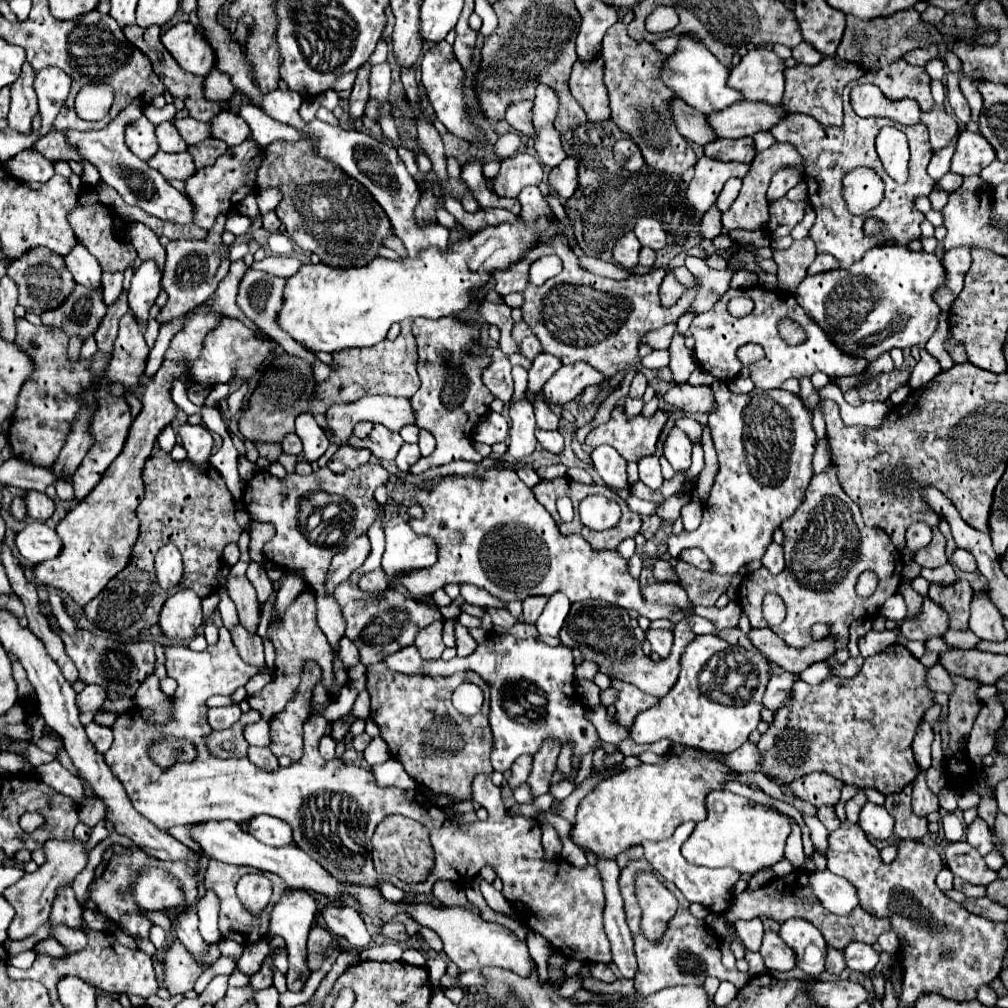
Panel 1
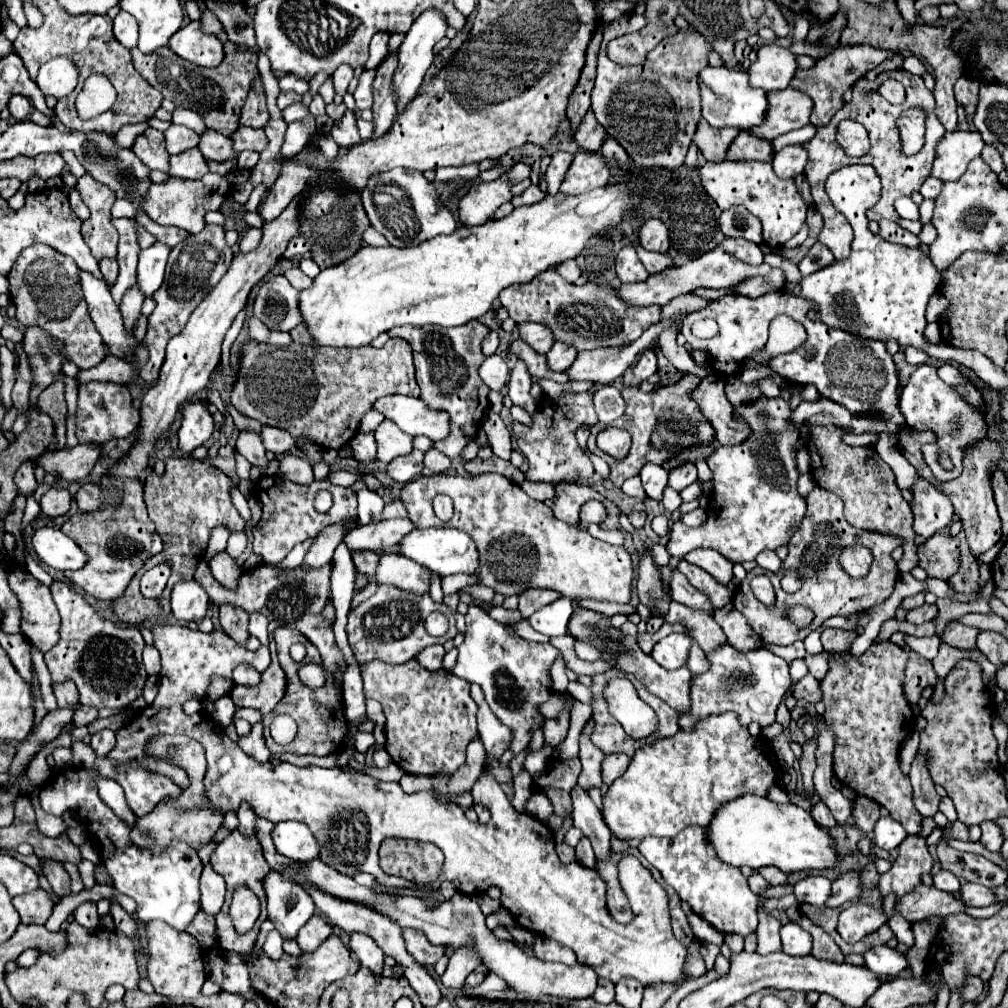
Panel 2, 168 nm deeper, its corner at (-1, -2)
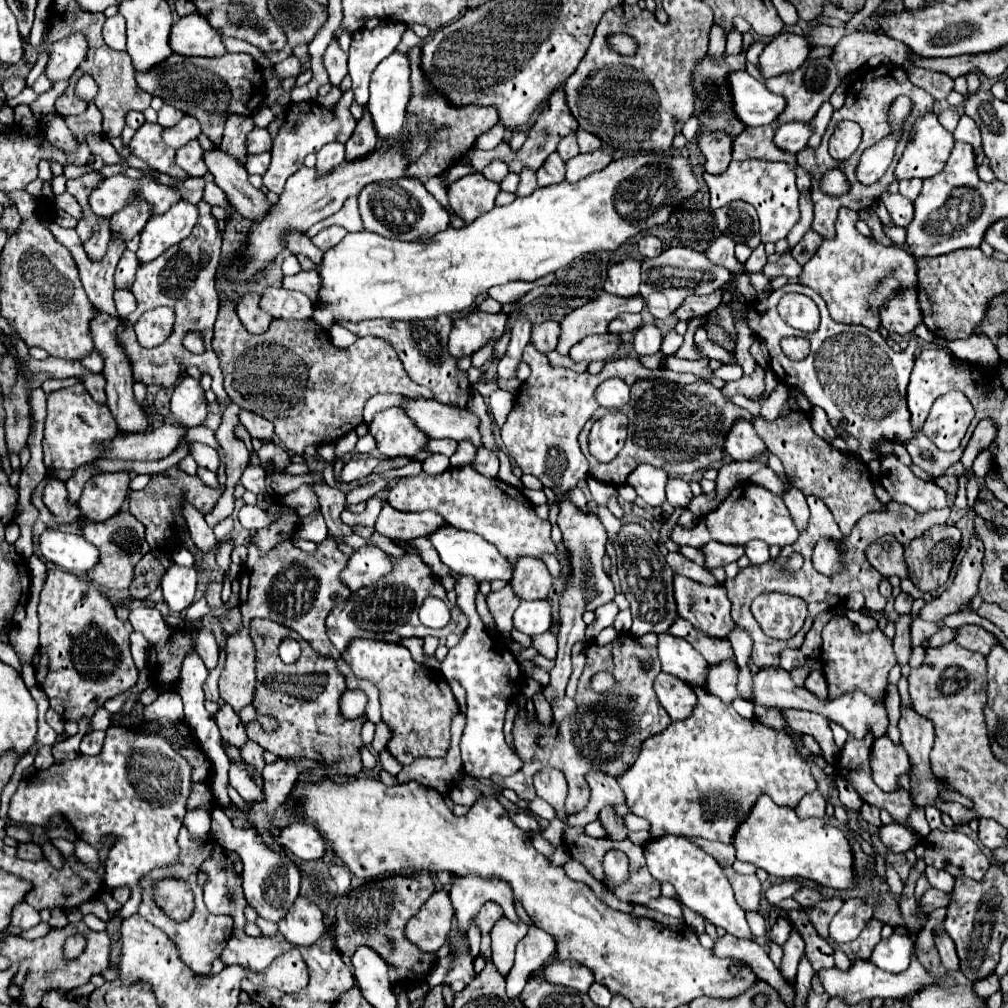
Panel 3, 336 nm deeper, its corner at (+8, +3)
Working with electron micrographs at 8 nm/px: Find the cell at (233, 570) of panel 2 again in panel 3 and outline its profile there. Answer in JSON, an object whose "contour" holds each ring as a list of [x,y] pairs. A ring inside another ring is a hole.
{"contour":[[[187,506],[187,510],[183,512],[185,520],[187,520],[187,526],[189,526],[189,532],[191,532],[191,540],[193,544],[203,552],[211,552],[219,546],[219,540],[215,538],[213,530],[207,526],[207,522],[203,520],[203,514],[199,514],[197,510],[191,510],[191,506]]]}

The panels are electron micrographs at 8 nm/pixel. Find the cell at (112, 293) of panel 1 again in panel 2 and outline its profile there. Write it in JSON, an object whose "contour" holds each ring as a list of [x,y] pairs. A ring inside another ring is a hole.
{"contour":[[[102,259],[100,261],[100,271],[102,271],[102,275],[106,277],[106,281],[110,285],[116,283],[116,277],[118,277],[118,263],[116,263],[116,259]]]}

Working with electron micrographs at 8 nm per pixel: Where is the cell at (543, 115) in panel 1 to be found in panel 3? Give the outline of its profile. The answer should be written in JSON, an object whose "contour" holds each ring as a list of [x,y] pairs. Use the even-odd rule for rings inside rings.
{"contour":[[[553,152],[543,166],[537,170],[537,184],[539,186],[551,186],[551,184],[559,184],[565,180],[565,162],[559,156],[559,152]]]}

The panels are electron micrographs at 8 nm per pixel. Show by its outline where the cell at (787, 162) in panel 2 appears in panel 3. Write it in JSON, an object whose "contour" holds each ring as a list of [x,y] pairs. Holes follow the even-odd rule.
{"contour":[[[787,122],[775,130],[775,144],[777,148],[797,154],[807,146],[807,140],[811,136],[811,128],[807,122]]]}

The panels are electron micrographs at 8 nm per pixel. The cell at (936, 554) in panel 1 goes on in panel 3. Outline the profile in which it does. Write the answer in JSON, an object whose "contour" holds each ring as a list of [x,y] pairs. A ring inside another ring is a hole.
{"contour":[[[943,524],[943,526],[933,526],[921,538],[915,538],[909,546],[905,546],[905,562],[909,568],[909,578],[921,592],[933,592],[947,582],[953,560],[959,552],[959,542],[961,542],[961,532],[955,526]]]}

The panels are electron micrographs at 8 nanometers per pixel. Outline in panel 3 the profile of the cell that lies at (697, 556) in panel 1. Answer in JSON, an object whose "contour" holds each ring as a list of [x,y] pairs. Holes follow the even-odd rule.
{"contour":[[[709,542],[709,544],[701,546],[701,552],[703,552],[703,558],[705,558],[705,568],[713,570],[713,568],[737,562],[745,554],[745,548],[743,546],[723,546],[719,542]]]}

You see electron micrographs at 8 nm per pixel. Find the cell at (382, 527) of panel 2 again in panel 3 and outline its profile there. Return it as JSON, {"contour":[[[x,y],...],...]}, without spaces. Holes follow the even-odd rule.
{"contour":[[[385,504],[375,522],[375,532],[387,538],[413,540],[429,534],[431,530],[435,530],[435,526],[441,524],[445,524],[445,520],[439,518],[439,514],[435,514],[433,510],[409,514],[409,512],[399,512],[389,504]]]}

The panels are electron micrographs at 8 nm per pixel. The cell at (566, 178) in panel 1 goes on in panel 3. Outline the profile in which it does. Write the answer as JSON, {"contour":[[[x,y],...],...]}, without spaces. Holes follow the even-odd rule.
{"contour":[[[603,150],[589,152],[589,154],[577,154],[575,158],[571,158],[567,162],[567,176],[565,176],[565,180],[575,184],[575,182],[587,178],[593,172],[603,170],[611,160],[613,160],[611,154],[607,154]]]}

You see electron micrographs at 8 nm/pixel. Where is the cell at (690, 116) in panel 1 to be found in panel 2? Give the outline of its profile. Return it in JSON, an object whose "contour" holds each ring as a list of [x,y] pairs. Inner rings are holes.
{"contour":[[[702,119],[700,125],[698,125],[698,131],[694,135],[694,143],[704,153],[706,161],[720,163],[720,161],[726,159],[726,151],[730,147],[732,139],[736,139],[738,133],[740,131],[736,131],[734,127],[722,127],[722,129],[710,127],[708,121]]]}

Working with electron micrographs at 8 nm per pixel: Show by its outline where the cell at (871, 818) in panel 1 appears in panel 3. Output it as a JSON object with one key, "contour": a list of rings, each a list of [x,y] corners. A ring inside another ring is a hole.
{"contour":[[[881,824],[879,826],[879,840],[891,850],[891,852],[907,852],[917,844],[917,838],[907,832],[901,824]]]}

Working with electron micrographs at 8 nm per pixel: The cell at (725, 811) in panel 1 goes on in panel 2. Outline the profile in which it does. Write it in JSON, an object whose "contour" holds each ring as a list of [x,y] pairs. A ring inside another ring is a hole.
{"contour":[[[742,795],[732,803],[724,803],[716,813],[716,817],[712,819],[712,825],[708,827],[708,839],[716,849],[718,857],[734,867],[748,865],[752,869],[760,869],[764,865],[772,865],[784,873],[798,873],[808,869],[824,871],[824,869],[832,869],[838,863],[838,851],[832,835],[824,831],[820,825],[816,825],[808,811],[796,805],[778,805],[768,797],[758,797],[758,795]]]}

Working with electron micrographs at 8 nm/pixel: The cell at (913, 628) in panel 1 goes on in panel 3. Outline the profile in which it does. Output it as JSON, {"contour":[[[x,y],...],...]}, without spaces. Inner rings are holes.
{"contour":[[[963,624],[963,626],[955,628],[953,642],[971,652],[987,654],[987,650],[991,650],[991,646],[997,644],[999,640],[991,632],[987,632],[985,628],[977,626],[977,624]]]}

